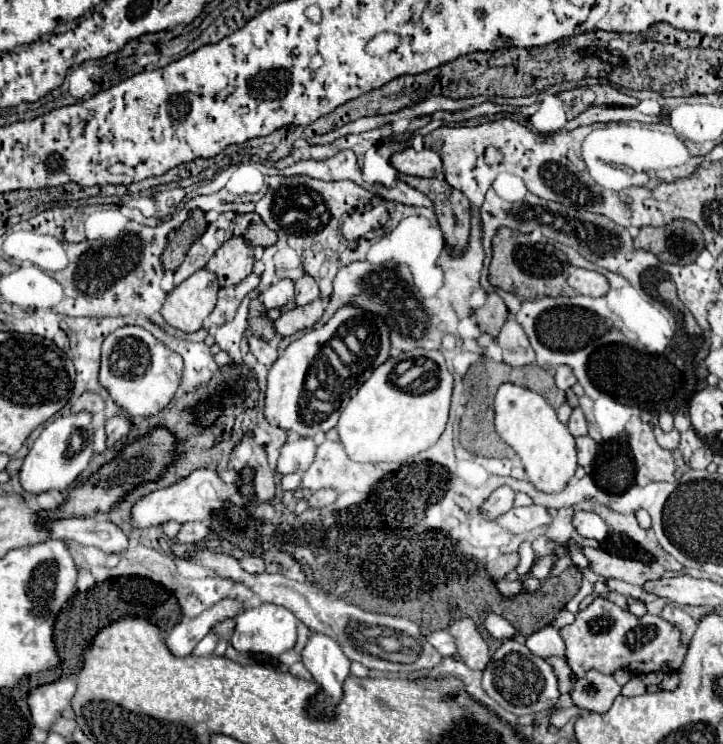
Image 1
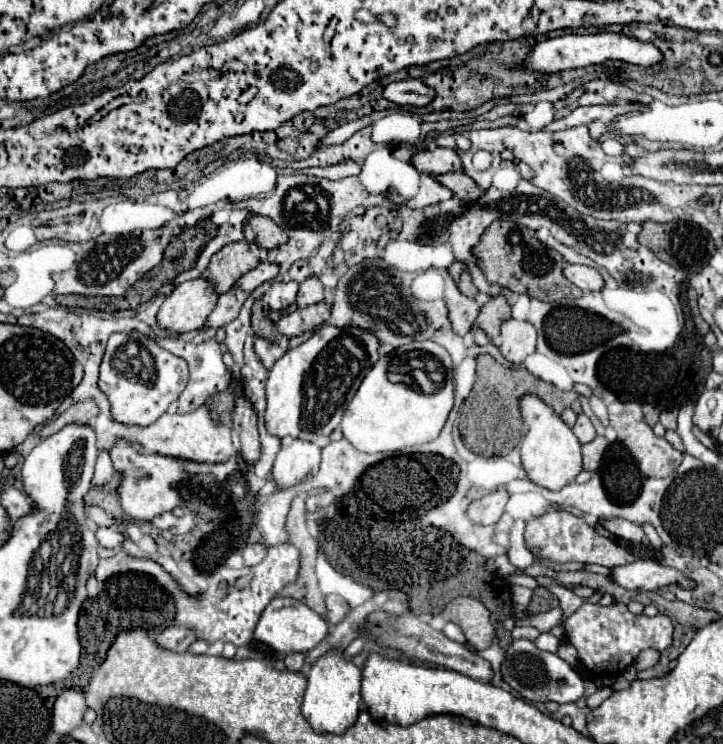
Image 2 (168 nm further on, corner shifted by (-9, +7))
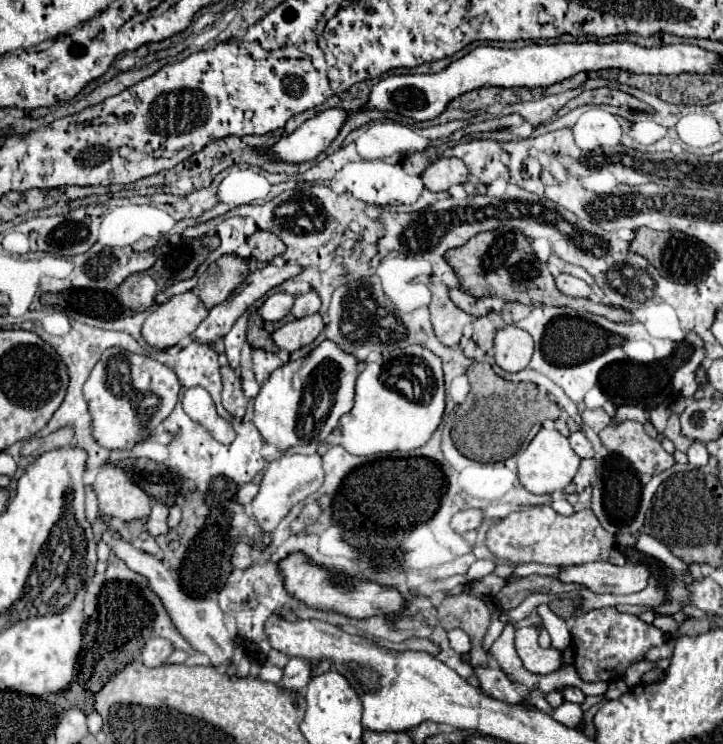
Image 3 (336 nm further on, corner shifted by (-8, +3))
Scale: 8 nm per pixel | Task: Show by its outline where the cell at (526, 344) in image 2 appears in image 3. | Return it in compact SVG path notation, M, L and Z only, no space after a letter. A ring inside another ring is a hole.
M504 327L494 339L494 359L504 371L522 371L528 367L534 351L532 335L520 327Z

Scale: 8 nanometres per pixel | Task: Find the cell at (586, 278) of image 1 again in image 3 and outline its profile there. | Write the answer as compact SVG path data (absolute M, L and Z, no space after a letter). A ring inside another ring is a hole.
M558 275L556 277L556 287L564 293L564 295L572 295L572 297L590 297L592 289L586 281L578 279L578 277L572 277L572 275Z

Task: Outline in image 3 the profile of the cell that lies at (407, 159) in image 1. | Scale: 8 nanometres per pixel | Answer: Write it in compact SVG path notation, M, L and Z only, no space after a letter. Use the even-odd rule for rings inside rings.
M438 157L420 177L430 191L446 191L450 185L464 183L468 179L468 169L456 157Z

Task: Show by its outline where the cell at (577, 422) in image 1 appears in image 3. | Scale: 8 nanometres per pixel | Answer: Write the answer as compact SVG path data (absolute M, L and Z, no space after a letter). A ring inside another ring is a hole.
M576 431L576 433L570 435L570 445L572 445L572 449L574 449L580 457L594 457L592 443L588 441L588 437L586 437L582 431Z

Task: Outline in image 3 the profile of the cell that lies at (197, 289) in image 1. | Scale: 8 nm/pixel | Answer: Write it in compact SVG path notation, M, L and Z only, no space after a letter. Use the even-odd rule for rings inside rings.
M186 291L170 297L166 303L144 321L142 337L154 349L168 349L192 335L206 319L208 309L196 291Z

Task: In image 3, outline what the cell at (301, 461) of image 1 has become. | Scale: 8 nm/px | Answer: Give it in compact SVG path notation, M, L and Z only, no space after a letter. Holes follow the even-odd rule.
M318 453L312 455L282 455L268 463L266 473L260 483L260 491L256 499L252 501L254 517L258 519L260 527L264 531L274 531L274 527L286 517L286 513L292 509L294 503L306 499L322 485L324 473L322 473L322 461ZM302 485L310 485L310 489L300 489Z

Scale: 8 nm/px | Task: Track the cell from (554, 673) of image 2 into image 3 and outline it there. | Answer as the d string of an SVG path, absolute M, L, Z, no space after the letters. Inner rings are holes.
M562 687L560 691L562 691L564 701L570 701L570 703L582 703L586 697L578 687Z

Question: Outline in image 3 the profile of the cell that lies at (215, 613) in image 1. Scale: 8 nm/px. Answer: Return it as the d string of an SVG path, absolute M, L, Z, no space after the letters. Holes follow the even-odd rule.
M152 637L146 641L142 649L142 661L146 667L158 667L166 663L166 659L174 653L174 645L168 639L162 637Z

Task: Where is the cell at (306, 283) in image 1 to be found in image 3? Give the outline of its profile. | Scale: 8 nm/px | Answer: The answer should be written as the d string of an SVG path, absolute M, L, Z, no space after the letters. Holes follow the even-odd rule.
M310 289L308 293L296 295L294 307L292 307L294 317L306 317L306 315L314 315L318 311L320 311L320 297L314 289Z

